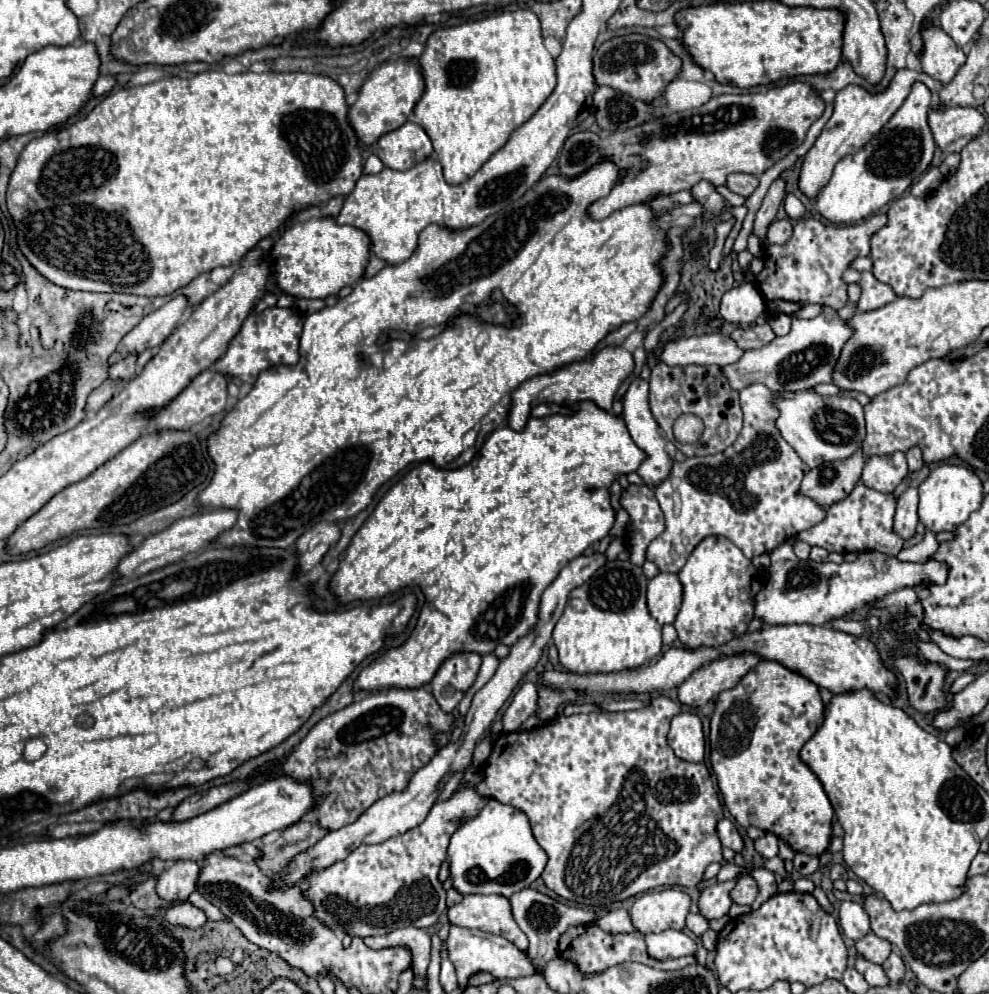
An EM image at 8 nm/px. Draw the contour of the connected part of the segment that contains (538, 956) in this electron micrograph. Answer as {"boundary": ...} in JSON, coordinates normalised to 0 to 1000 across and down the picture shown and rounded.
{"boundary":[[[528,894],[522,900],[516,902],[518,908],[518,919],[524,929],[524,933],[532,939],[536,953],[534,953],[534,963],[540,969],[542,977],[550,977],[552,969],[558,967],[564,961],[564,943],[578,931],[593,931],[599,927],[605,927],[605,921],[601,916],[586,912],[574,912],[570,908],[564,908],[562,904],[542,896],[542,894]]]}

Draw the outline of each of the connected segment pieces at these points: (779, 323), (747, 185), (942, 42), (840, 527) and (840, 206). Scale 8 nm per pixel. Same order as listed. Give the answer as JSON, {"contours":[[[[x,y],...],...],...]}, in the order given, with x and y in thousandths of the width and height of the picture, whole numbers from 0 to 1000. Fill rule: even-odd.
{"contours":[[[[783,317],[783,319],[779,319],[779,327],[781,327],[785,337],[797,337],[797,333],[801,329],[801,319],[797,319],[797,317]]],[[[738,174],[734,180],[735,189],[752,198],[756,198],[766,188],[766,178],[753,174]]],[[[948,25],[932,27],[930,35],[934,43],[930,51],[932,71],[950,84],[961,84],[969,67],[973,67],[977,61],[975,51]]],[[[870,484],[855,502],[851,502],[849,506],[843,506],[837,512],[837,518],[831,526],[807,536],[807,542],[817,548],[827,548],[827,550],[833,550],[835,554],[845,554],[845,556],[882,552],[896,558],[908,558],[908,554],[914,550],[914,542],[906,538],[906,534],[902,532],[904,514],[906,514],[904,496],[892,496],[892,494],[880,492]]],[[[924,84],[920,96],[894,130],[876,148],[845,164],[839,182],[825,196],[825,210],[833,220],[841,224],[866,224],[910,198],[938,170],[946,150],[938,128],[940,104],[940,90],[934,84]]]]}

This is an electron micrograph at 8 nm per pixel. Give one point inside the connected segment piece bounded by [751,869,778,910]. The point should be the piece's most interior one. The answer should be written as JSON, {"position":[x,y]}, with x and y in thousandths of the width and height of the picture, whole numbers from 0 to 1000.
{"position":[777,891]}

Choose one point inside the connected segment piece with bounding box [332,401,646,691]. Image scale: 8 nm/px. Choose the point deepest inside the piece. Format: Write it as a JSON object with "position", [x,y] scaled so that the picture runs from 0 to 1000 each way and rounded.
{"position":[488,544]}

